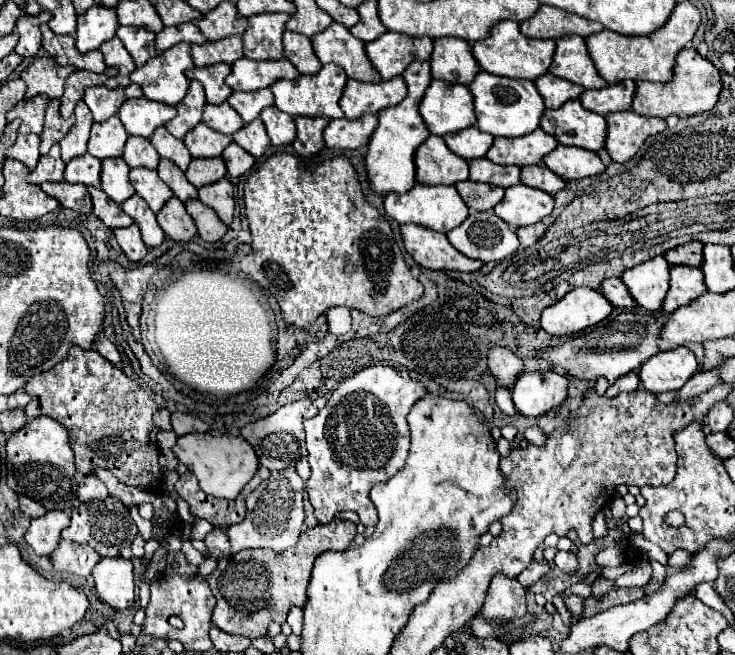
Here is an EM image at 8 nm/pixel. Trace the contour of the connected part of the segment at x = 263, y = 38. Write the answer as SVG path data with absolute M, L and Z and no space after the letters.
M259 13L247 17L247 29L243 33L245 57L263 61L263 59L281 59L283 45L281 35L285 23L289 21L287 13Z

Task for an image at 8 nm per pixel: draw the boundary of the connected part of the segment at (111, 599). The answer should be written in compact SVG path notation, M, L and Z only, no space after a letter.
M103 557L93 569L99 597L113 609L129 609L135 601L133 565L123 557Z

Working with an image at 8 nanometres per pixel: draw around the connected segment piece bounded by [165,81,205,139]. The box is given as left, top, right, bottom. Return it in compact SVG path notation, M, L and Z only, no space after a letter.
M191 81L187 95L175 105L177 115L175 115L165 127L173 133L173 137L183 139L185 133L191 131L191 129L201 121L203 107L205 107L205 93L203 93L203 87L201 87L201 83Z

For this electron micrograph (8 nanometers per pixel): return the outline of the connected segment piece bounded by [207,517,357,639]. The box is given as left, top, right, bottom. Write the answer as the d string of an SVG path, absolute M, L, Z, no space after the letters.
M335 517L327 525L315 525L303 531L299 543L283 553L275 553L271 549L245 549L219 559L217 569L207 577L209 587L217 599L213 625L229 635L241 635L249 639L265 637L271 621L285 623L291 607L305 607L307 585L315 559L329 549L345 551L355 535L355 523Z

